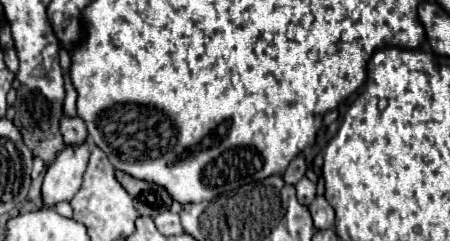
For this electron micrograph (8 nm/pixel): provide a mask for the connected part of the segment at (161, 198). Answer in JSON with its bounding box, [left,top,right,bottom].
[116,171,172,217]

